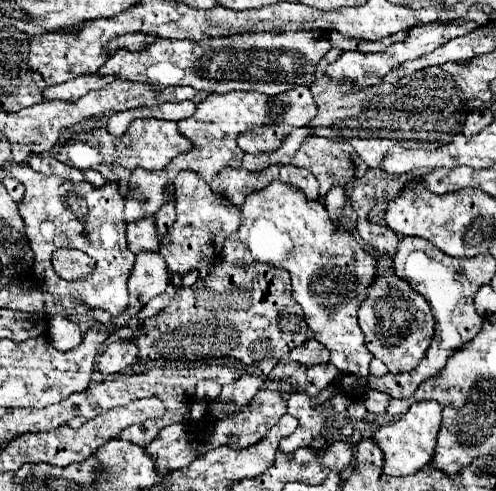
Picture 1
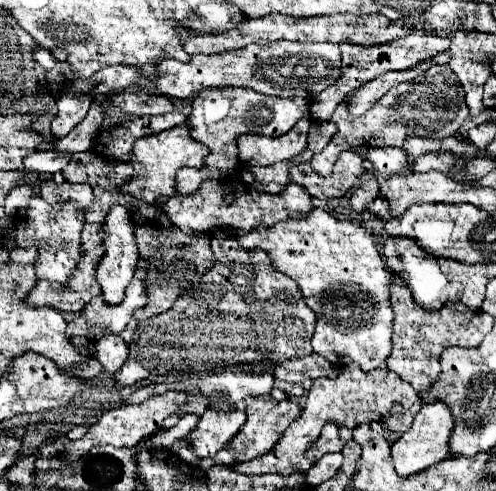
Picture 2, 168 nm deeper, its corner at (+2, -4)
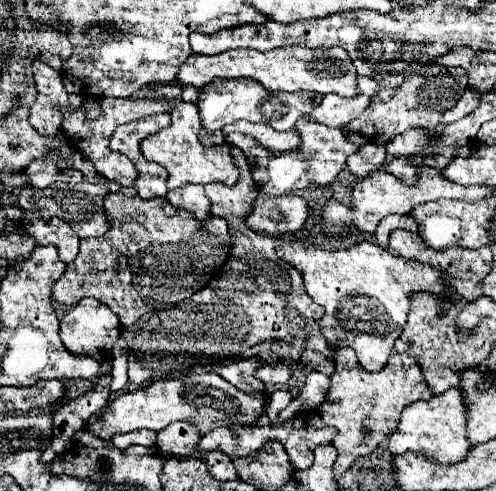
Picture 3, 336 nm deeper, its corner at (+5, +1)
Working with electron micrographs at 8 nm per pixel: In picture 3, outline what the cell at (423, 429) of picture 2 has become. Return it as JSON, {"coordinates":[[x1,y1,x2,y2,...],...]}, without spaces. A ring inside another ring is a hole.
{"coordinates":[[449,389,443,395,435,395,429,401,415,401,403,409,401,423,391,435,389,451,393,455,403,455,407,451,427,453,435,457,441,465,453,465,467,457,473,445,467,439,467,405,459,389]]}

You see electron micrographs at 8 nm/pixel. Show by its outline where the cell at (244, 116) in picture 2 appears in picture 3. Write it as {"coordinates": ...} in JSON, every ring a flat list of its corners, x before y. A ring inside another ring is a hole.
{"coordinates":[[253,79,211,83,211,85,201,89,201,95,199,95,199,101,197,101,203,127,208,133,222,129,225,125,235,123,239,119,247,119,251,123,267,123,267,125,275,127,277,131,289,131,289,129,293,129,293,125,299,117,307,115,317,105,319,105,317,93,303,93,303,91,269,93,267,89,263,89,263,85,259,85]]}

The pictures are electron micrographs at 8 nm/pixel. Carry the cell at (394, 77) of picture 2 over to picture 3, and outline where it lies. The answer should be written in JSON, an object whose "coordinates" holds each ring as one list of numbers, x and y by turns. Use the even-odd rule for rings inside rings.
{"coordinates":[[359,77,359,97,343,99,335,93,329,93,323,97,321,105,307,115,307,119,333,129,341,129,365,111,365,107,371,103,371,97,377,91,379,91,379,85,371,77]]}

